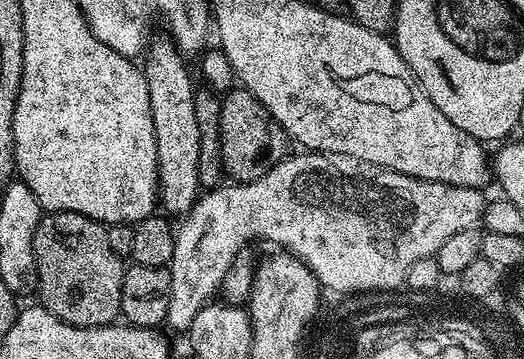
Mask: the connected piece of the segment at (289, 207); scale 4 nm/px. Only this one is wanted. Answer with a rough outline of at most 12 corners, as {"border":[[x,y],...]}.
{"border":[[311,151],[177,224],[167,328],[253,239],[327,292],[390,293],[475,226],[476,187]]}

